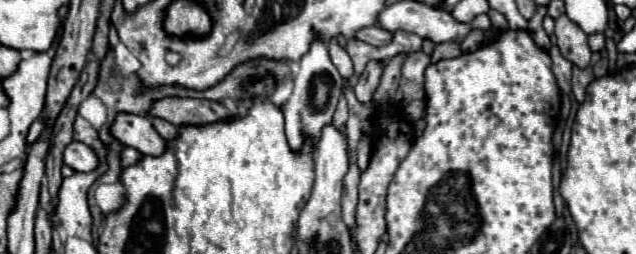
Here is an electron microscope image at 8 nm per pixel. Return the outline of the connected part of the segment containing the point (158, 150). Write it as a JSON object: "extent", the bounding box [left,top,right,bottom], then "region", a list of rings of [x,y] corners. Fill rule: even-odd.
{"extent":[111,113,167,155],"region":[[[119,113],[111,127],[111,133],[115,133],[115,137],[123,141],[123,145],[141,151],[143,155],[163,155],[167,147],[167,141],[155,131],[151,121],[141,115]]]}

